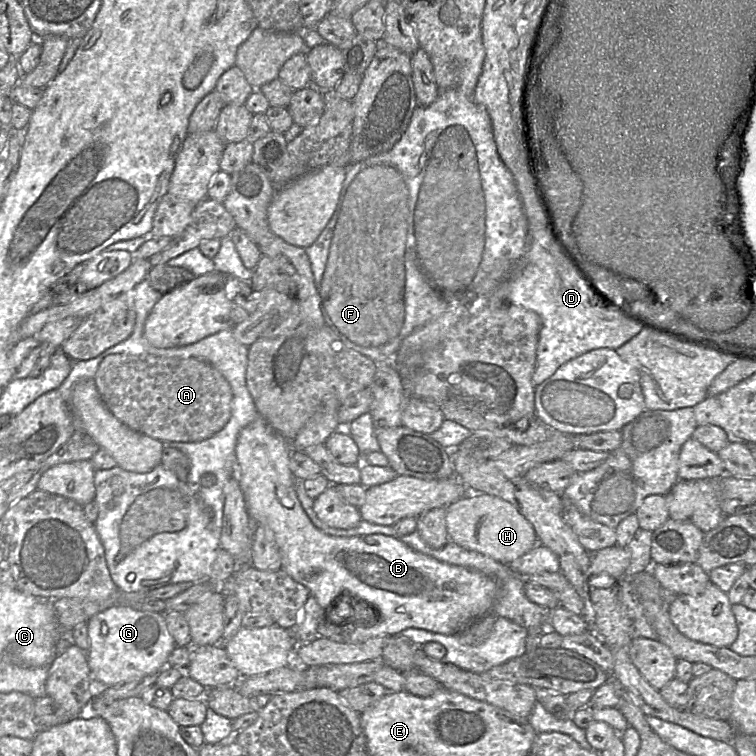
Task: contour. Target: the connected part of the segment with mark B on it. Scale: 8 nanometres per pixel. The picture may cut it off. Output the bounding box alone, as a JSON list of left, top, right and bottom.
[236,416,497,643]

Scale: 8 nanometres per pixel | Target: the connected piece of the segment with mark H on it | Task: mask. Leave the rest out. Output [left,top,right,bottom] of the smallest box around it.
[446,492,539,565]

